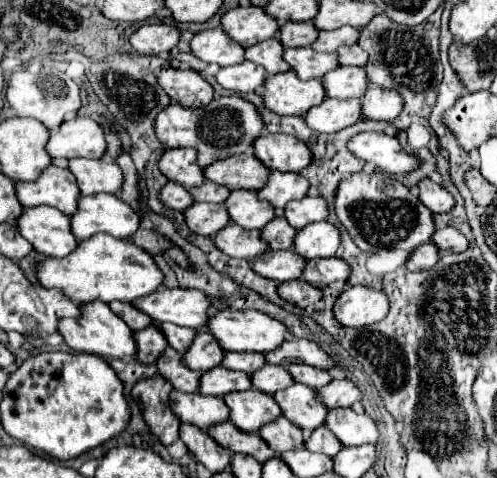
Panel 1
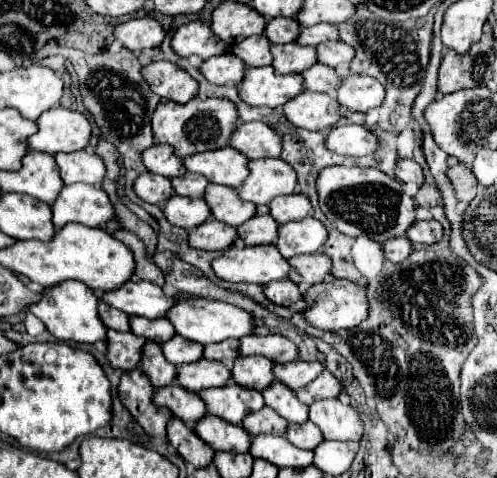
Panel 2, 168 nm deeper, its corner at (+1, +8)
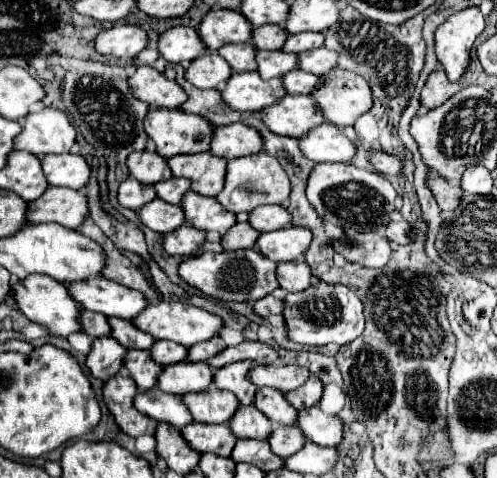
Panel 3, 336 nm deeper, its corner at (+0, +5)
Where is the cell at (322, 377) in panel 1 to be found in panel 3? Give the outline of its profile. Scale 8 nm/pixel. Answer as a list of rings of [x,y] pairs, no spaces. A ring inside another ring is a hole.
[[[259,365],[249,371],[251,383],[255,387],[273,387],[281,393],[293,391],[295,387],[301,387],[309,379],[309,371],[305,367],[297,365]]]

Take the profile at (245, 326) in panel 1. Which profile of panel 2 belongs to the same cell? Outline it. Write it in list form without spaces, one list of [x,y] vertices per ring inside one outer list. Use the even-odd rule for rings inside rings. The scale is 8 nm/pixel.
[[[208,298],[182,300],[174,308],[170,308],[166,318],[170,318],[170,322],[174,324],[174,328],[180,336],[184,336],[188,340],[196,340],[204,346],[224,342],[228,338],[238,338],[240,340],[248,334],[254,334],[254,328],[256,328],[256,318],[252,318],[250,312],[244,312],[242,308],[236,308],[234,304],[216,302],[216,300],[208,300]]]

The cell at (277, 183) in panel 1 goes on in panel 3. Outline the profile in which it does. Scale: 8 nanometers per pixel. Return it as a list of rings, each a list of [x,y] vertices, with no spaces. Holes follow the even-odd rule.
[[[265,151],[253,153],[253,155],[245,155],[239,159],[233,159],[227,163],[227,175],[225,175],[225,187],[221,189],[221,193],[215,197],[221,207],[225,211],[231,213],[249,213],[259,205],[283,205],[283,201],[289,199],[291,193],[291,185],[289,185],[289,177],[283,171],[281,163],[277,159],[273,159],[271,155],[267,155]]]

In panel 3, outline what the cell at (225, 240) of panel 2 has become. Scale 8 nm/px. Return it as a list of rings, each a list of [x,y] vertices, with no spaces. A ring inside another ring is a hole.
[[[181,225],[175,231],[163,235],[163,249],[169,255],[189,257],[201,247],[203,241],[205,241],[205,233],[203,231],[197,231],[191,225]]]

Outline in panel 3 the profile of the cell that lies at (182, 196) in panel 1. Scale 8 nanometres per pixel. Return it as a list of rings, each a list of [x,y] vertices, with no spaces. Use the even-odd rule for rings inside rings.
[[[133,177],[125,179],[119,185],[119,191],[117,191],[119,205],[127,207],[127,209],[133,209],[133,211],[137,211],[139,207],[143,207],[145,203],[149,203],[153,199],[155,199],[153,185],[143,185],[137,179],[133,179]]]

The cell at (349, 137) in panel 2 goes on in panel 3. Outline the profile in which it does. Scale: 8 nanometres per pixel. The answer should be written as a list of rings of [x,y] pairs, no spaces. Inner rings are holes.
[[[321,123],[319,127],[313,127],[309,135],[299,139],[299,149],[307,159],[315,163],[323,163],[323,161],[345,163],[355,155],[353,141],[347,139],[341,133],[341,129],[331,123]]]

